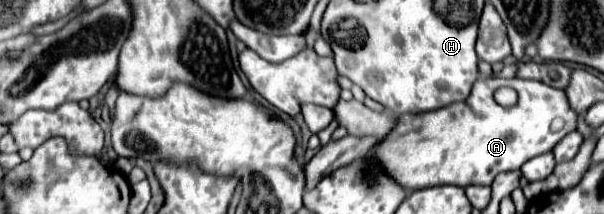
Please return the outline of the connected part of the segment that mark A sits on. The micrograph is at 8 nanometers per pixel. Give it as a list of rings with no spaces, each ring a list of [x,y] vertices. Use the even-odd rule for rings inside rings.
[[[478,78],[464,102],[450,104],[438,112],[420,116],[400,116],[394,130],[374,152],[382,168],[404,184],[406,190],[426,186],[490,186],[500,172],[520,170],[520,166],[544,152],[550,152],[566,134],[578,128],[578,114],[570,108],[564,90],[550,88],[538,80],[522,78]],[[510,86],[518,92],[518,102],[510,108],[496,104],[494,92]]]

